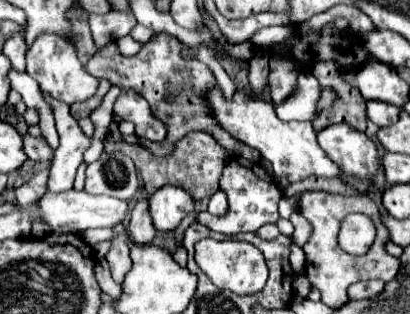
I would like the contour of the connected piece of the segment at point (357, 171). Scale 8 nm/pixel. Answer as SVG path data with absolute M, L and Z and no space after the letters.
M334 124L318 132L318 144L340 166L342 174L374 182L380 170L380 154L378 146L364 132L346 124Z

